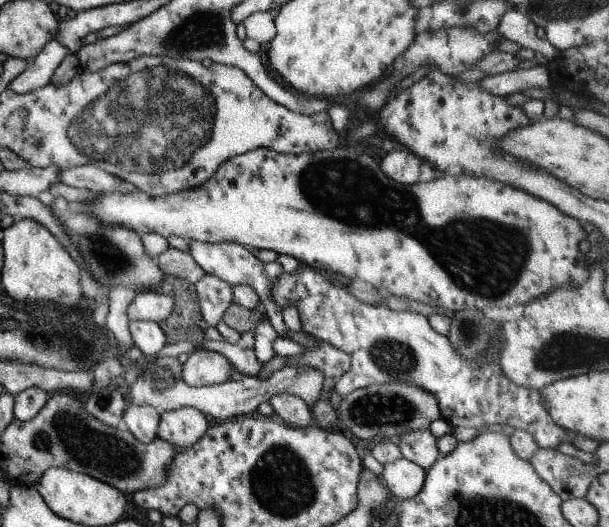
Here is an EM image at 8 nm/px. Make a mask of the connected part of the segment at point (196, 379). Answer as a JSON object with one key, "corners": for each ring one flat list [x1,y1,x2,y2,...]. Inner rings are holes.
{"corners":[[200,350,189,354,185,363,181,380,193,387,205,387,227,382,233,364,220,353]]}

